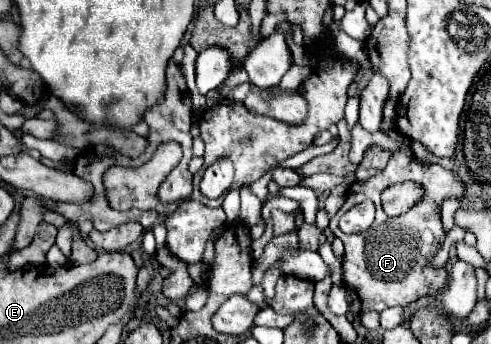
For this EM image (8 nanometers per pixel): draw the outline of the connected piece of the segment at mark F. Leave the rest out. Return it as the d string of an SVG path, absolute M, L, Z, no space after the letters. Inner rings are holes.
M392 153L388 167L380 171L378 175L358 181L358 189L354 192L354 183L348 187L346 201L337 212L337 217L330 220L332 233L342 239L344 243L344 261L342 261L342 271L344 271L344 285L348 285L352 291L352 305L350 313L354 317L364 315L366 311L382 311L386 307L406 307L420 297L434 295L438 293L446 281L448 281L448 271L444 267L434 267L432 259L440 251L444 243L444 231L442 231L442 221L438 215L438 205L446 197L454 197L462 201L464 197L464 185L456 179L456 175L440 165L428 165L424 167L416 157L408 153ZM404 181L414 181L424 189L422 199L408 209L406 213L398 217L388 217L381 207L382 191L390 185L404 183ZM370 199L376 203L376 219L370 227L370 231L364 233L354 233L346 235L339 228L338 216L344 214L352 205Z

